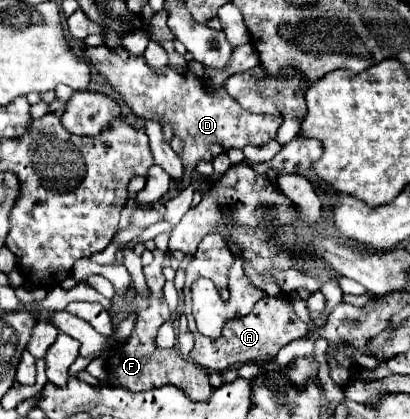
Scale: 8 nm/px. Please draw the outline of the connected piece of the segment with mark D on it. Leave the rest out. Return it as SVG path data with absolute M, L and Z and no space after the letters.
M104 45L84 47L84 57L138 117L154 117L160 123L172 125L174 135L178 135L184 143L182 161L188 171L194 171L198 159L212 161L216 155L226 153L232 147L242 149L244 145L258 147L268 143L282 123L282 117L276 115L252 115L244 111L224 93L224 89L216 95L208 95L190 71L176 73L166 67L164 73L152 73L152 69L144 65L142 57L134 57L126 49L124 53L108 53Z

